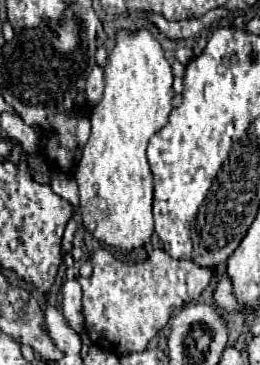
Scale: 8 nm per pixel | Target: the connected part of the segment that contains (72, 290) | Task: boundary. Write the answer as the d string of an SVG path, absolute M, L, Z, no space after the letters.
M67 280L62 286L62 313L76 327L80 333L84 329L84 317L82 317L82 287L78 280Z

